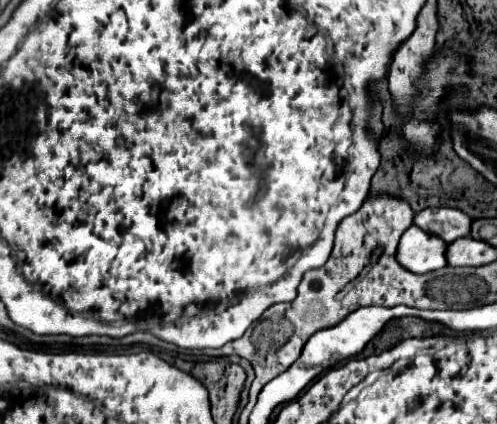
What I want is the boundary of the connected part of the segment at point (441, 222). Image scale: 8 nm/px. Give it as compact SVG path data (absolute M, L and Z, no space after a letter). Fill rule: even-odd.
M450 207L424 209L414 217L414 223L426 233L442 237L446 243L452 243L460 237L468 237L472 227L472 219L464 211Z

